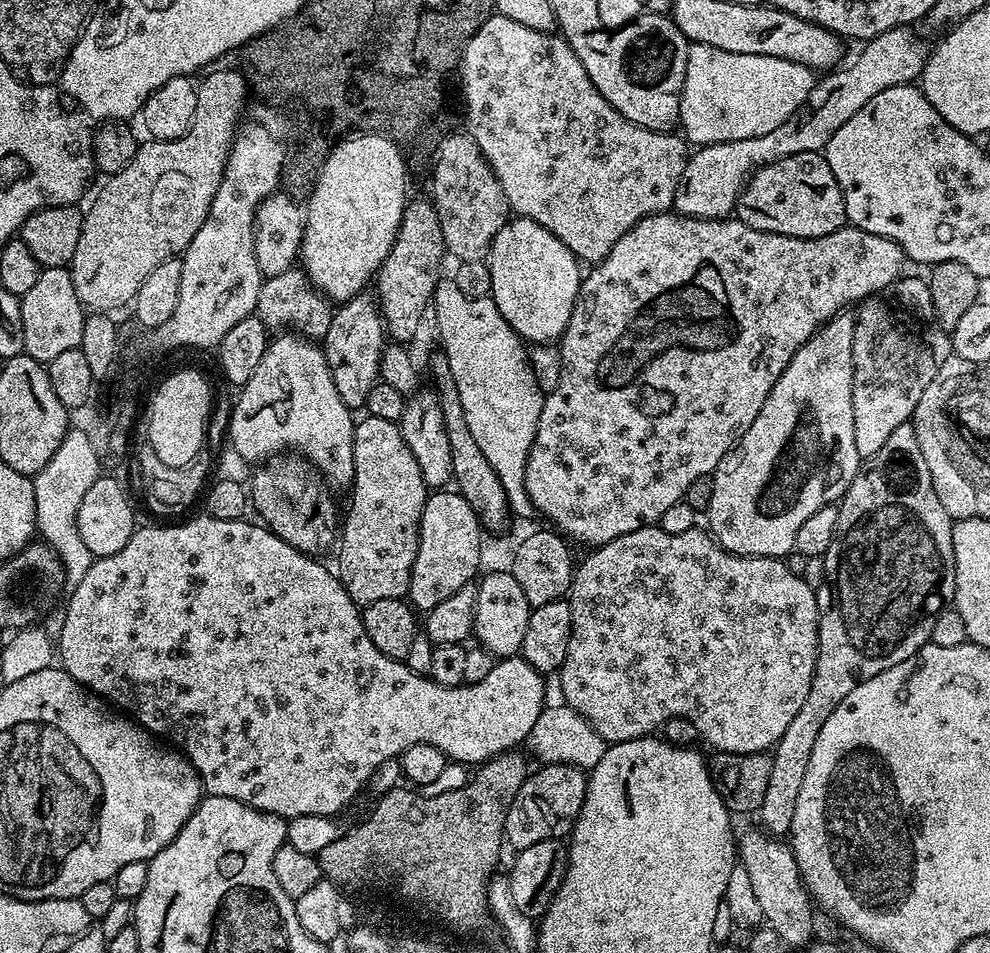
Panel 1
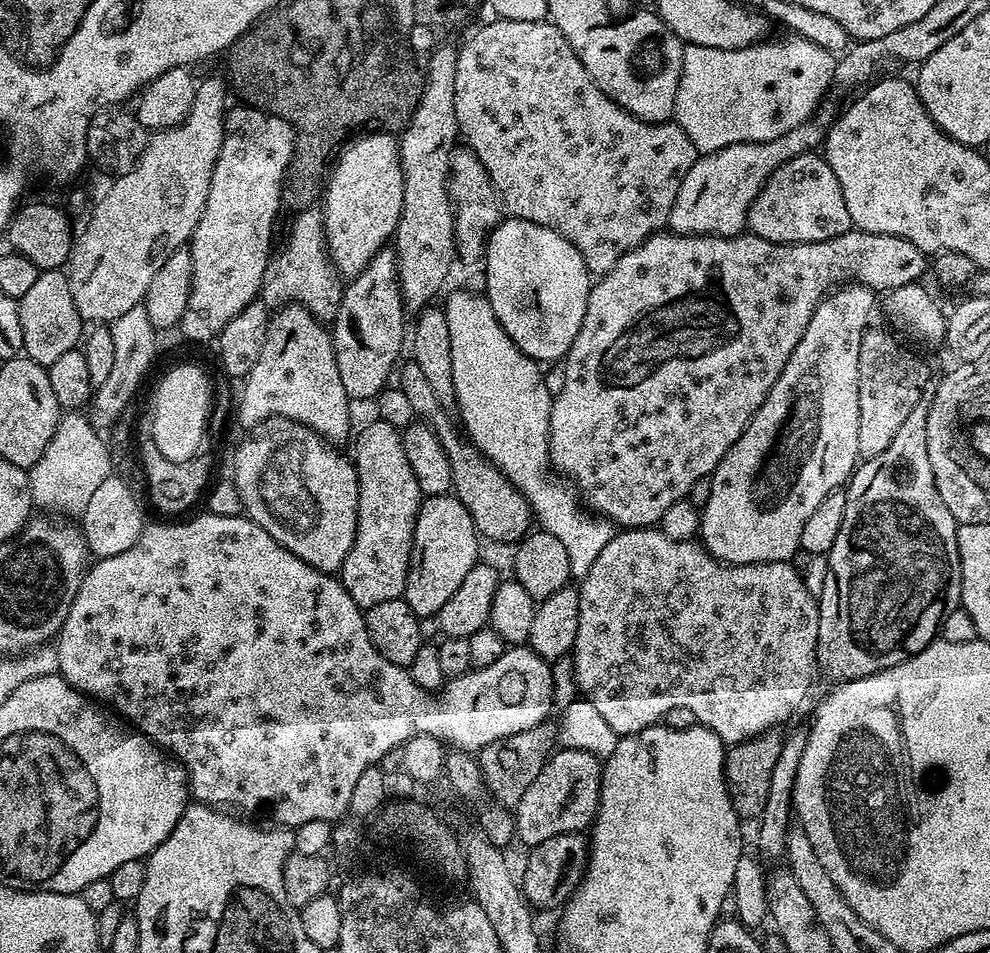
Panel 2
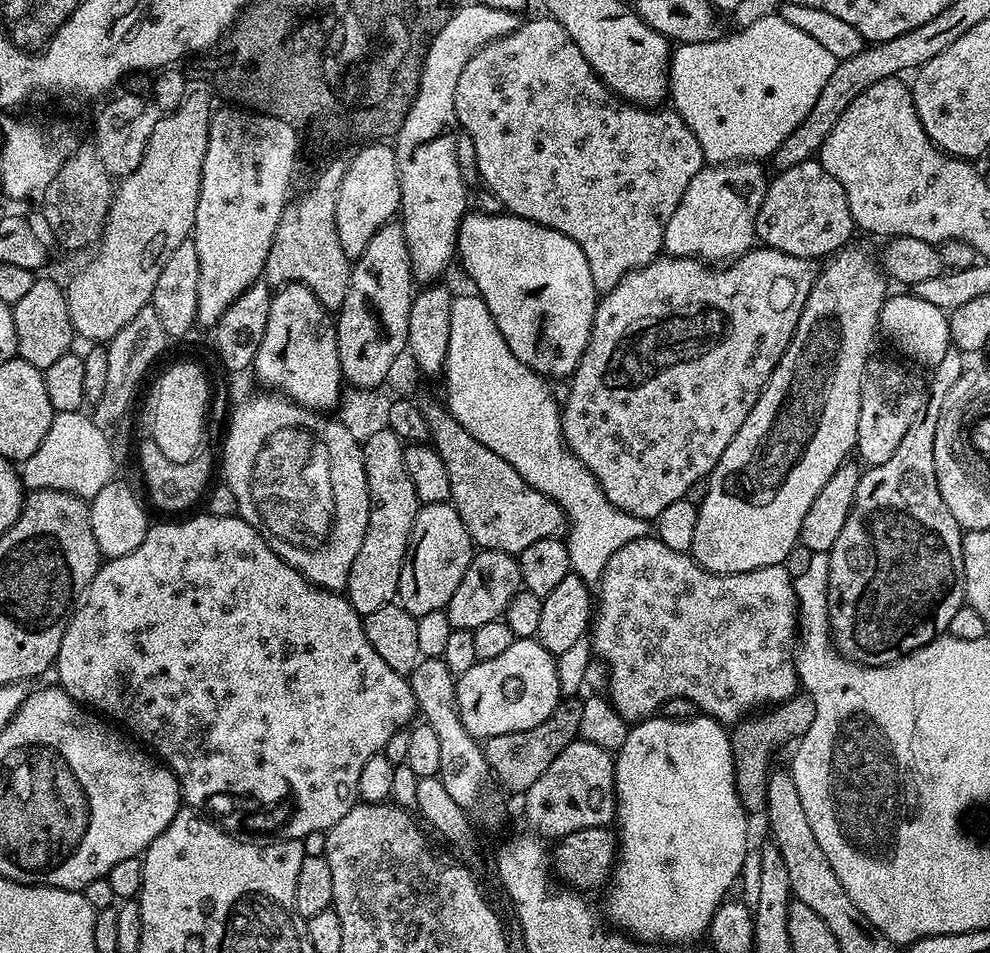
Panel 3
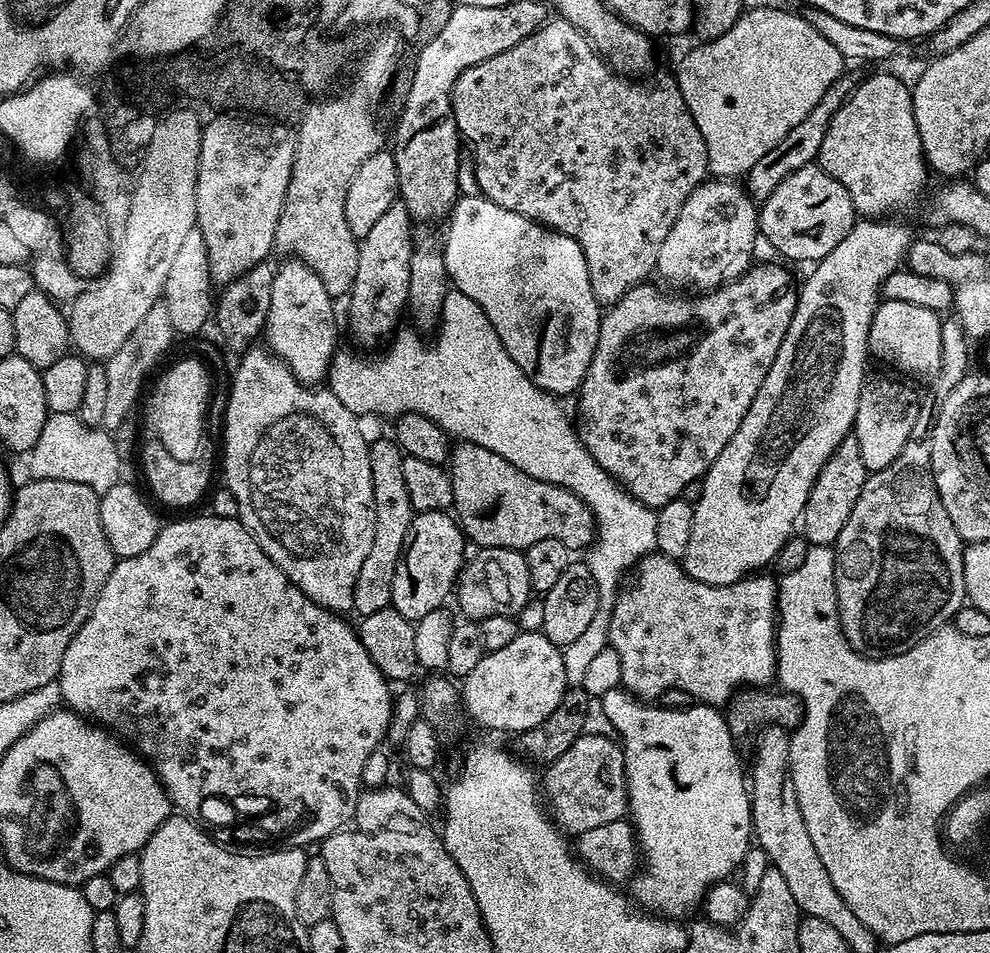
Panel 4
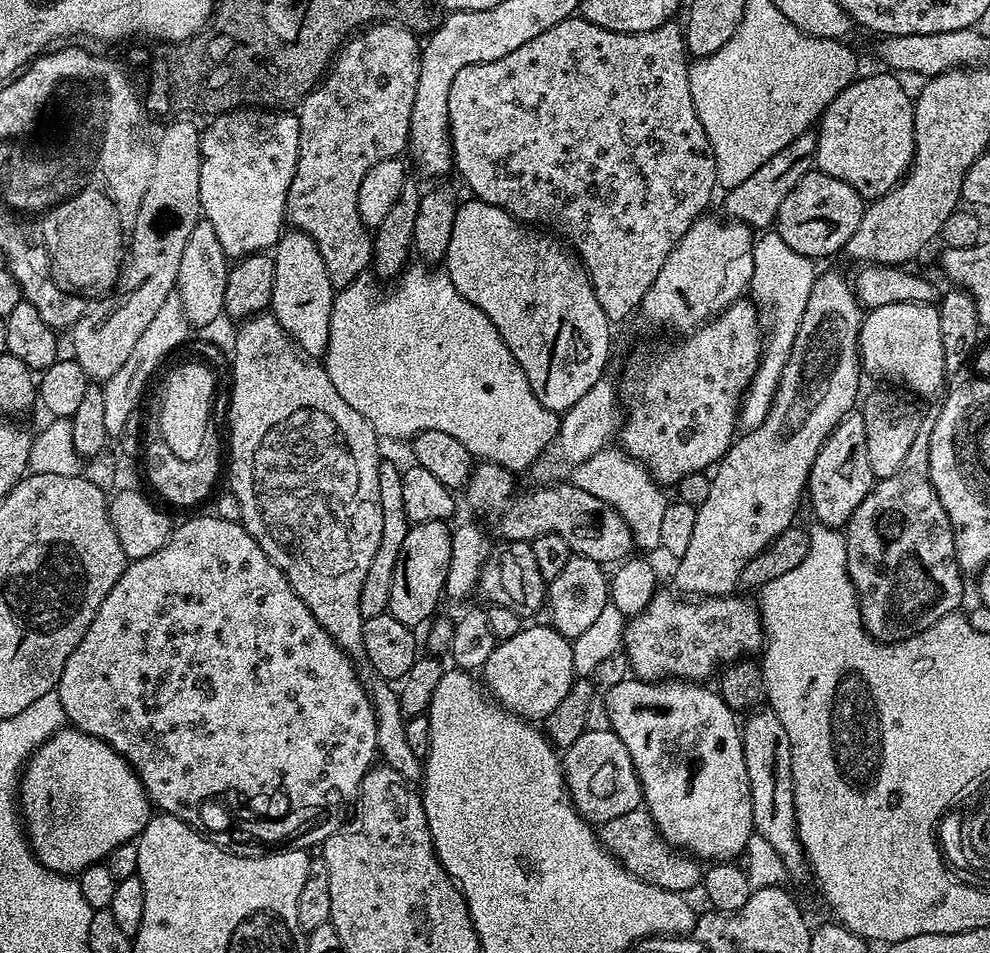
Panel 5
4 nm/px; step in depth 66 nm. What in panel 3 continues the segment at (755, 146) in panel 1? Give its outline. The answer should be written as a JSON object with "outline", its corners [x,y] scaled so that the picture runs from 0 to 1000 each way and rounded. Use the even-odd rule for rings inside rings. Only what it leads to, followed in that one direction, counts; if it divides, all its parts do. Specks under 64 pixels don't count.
{"outline":[[[744,168],[741,172],[708,176],[701,187],[697,187],[697,195],[693,195],[685,220],[681,220],[677,233],[673,233],[670,263],[677,269],[698,269],[712,275],[738,275],[757,264],[765,255],[764,230],[778,192],[777,182],[772,182],[772,175],[771,171],[762,168]]]}

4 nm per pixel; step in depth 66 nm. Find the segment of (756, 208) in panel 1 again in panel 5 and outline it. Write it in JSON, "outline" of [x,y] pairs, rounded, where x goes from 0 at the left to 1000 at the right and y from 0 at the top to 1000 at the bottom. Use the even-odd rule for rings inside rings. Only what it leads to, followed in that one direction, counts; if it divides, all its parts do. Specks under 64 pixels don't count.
{"outline":[[[817,178],[806,195],[794,204],[784,226],[782,241],[788,248],[789,257],[805,269],[840,269],[859,254],[859,246],[867,241],[874,217],[873,207],[855,191],[827,178]]]}

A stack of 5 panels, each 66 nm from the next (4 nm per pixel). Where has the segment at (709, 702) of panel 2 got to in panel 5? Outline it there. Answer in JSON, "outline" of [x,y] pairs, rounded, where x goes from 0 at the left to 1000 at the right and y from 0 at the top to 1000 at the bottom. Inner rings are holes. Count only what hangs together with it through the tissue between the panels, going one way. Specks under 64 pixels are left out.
{"outline":[[[663,620],[651,640],[631,654],[628,684],[634,687],[645,712],[711,716],[728,699],[769,683],[773,675],[772,657],[768,639],[761,631],[759,634],[751,630],[747,623],[692,627],[679,621]]]}

